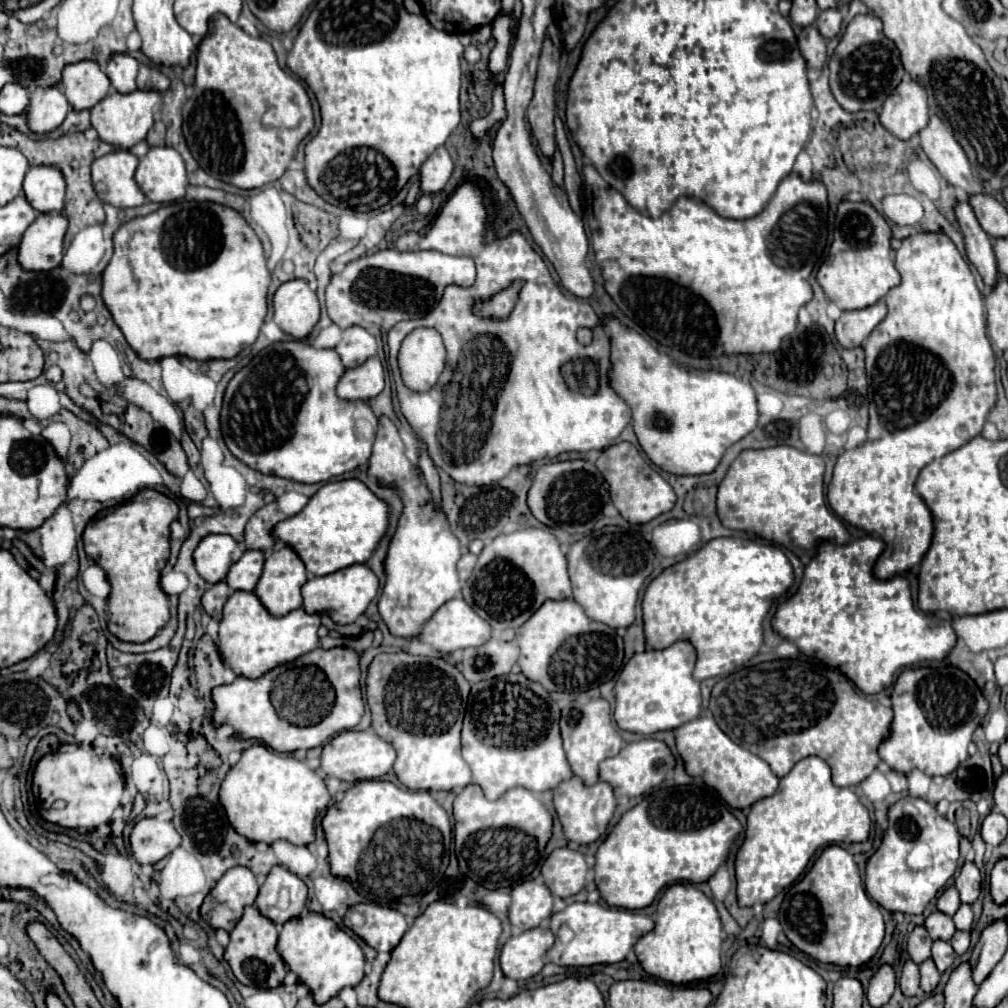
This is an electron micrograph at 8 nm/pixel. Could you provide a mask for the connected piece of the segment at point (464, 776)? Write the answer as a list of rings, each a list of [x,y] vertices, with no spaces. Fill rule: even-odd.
[[[407,652],[377,654],[367,668],[367,704],[371,710],[371,728],[379,738],[393,744],[397,760],[393,772],[409,790],[453,790],[471,784],[471,770],[461,758],[461,724],[465,716],[463,696],[469,696],[471,684],[463,674],[441,658],[413,656]]]

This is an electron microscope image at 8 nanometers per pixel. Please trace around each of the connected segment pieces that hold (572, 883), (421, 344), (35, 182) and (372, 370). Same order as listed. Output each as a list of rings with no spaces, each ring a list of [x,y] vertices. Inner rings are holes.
[[[557,848],[543,862],[541,876],[545,878],[545,884],[551,894],[559,898],[569,898],[585,886],[587,864],[581,852]]]
[[[415,328],[399,348],[399,370],[403,384],[415,392],[427,392],[445,366],[445,346],[435,328]]]
[[[33,166],[23,180],[27,202],[41,214],[61,212],[65,204],[65,180],[53,166]]]
[[[377,356],[361,364],[359,368],[347,370],[339,384],[337,384],[337,396],[345,400],[367,400],[375,398],[385,386],[385,372]]]

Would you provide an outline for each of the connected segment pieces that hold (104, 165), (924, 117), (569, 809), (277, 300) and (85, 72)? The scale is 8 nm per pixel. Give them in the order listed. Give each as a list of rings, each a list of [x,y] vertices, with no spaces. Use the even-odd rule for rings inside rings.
[[[115,150],[91,164],[93,186],[101,202],[117,208],[133,208],[145,202],[143,192],[133,180],[139,160],[129,150]]]
[[[905,78],[883,102],[879,122],[885,130],[901,140],[909,140],[913,134],[923,130],[929,122],[927,94],[923,88],[917,82]]]
[[[577,776],[565,780],[553,790],[553,806],[563,826],[563,834],[569,842],[577,844],[591,844],[599,836],[605,834],[607,824],[615,810],[615,794],[607,782],[597,782],[593,786],[585,786]]]
[[[305,280],[283,282],[273,294],[273,322],[297,340],[309,336],[319,320],[319,312],[317,294]]]
[[[83,60],[65,66],[59,86],[73,110],[93,108],[111,90],[107,74],[93,60]]]

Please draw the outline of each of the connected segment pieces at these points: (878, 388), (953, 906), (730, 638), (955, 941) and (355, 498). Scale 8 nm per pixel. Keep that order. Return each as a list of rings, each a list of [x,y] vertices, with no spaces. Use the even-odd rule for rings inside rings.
[[[943,232],[907,236],[895,252],[895,268],[901,274],[901,284],[887,292],[885,300],[889,312],[863,346],[871,400],[869,438],[863,446],[847,450],[837,458],[827,488],[827,502],[841,520],[861,530],[875,532],[885,542],[885,552],[881,552],[873,566],[873,574],[879,580],[889,580],[919,564],[931,544],[931,512],[921,496],[915,494],[915,480],[921,468],[937,456],[945,456],[979,436],[989,410],[997,402],[995,358],[987,340],[983,298],[969,264],[949,236]]]
[[[949,886],[949,888],[939,896],[939,900],[937,900],[937,908],[939,908],[941,912],[945,912],[947,916],[953,916],[959,906],[961,906],[959,892],[957,892],[953,886]]]
[[[713,538],[693,556],[687,556],[685,560],[665,568],[657,578],[649,582],[641,602],[647,646],[651,646],[653,650],[663,650],[677,640],[689,640],[697,652],[693,670],[695,680],[701,682],[713,676],[727,676],[759,652],[759,646],[763,644],[761,622],[771,604],[781,594],[785,594],[791,584],[793,568],[779,548],[743,538]]]
[[[957,930],[955,936],[951,938],[951,946],[957,954],[963,954],[967,948],[969,948],[969,932],[965,930]]]
[[[351,478],[323,484],[293,518],[281,520],[271,534],[291,546],[305,564],[309,576],[327,576],[351,564],[363,564],[379,544],[387,528],[387,504],[371,490]]]

